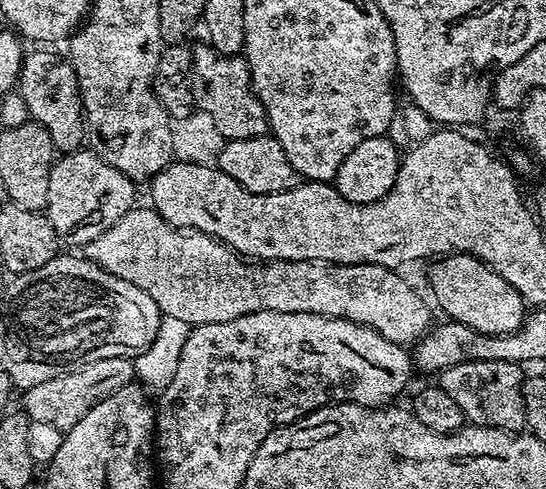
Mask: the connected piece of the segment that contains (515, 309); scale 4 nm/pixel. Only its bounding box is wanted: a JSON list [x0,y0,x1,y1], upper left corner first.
[429,254,527,337]

